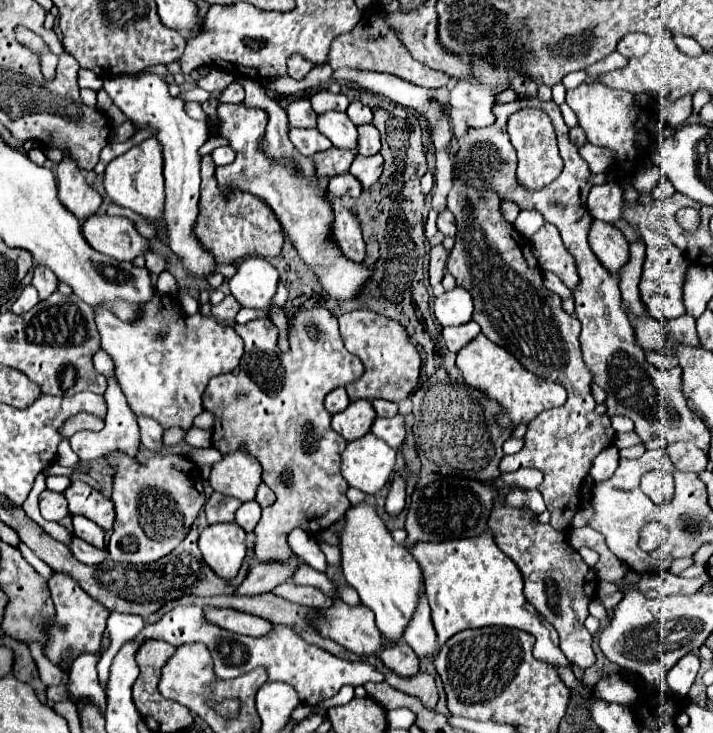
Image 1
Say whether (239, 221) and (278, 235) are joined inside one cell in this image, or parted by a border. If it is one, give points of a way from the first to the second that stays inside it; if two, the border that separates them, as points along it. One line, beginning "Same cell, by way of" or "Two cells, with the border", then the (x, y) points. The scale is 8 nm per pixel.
Same cell, by way of (272, 238)

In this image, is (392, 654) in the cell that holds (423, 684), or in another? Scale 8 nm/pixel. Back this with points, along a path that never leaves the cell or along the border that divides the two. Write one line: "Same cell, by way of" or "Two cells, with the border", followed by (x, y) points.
Two cells, with the border (379, 657), (379, 659), (382, 659), (383, 665), (387, 666), (387, 669), (394, 671), (404, 678), (418, 675), (420, 672)

